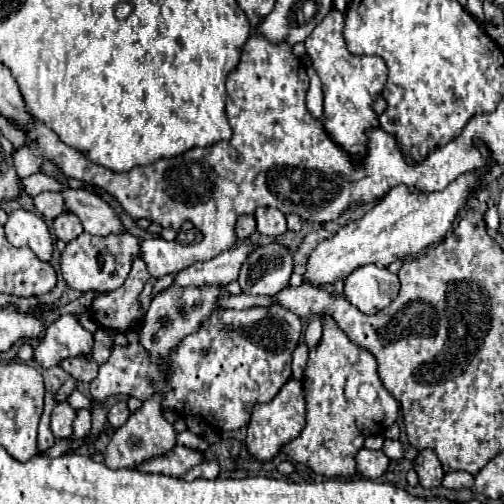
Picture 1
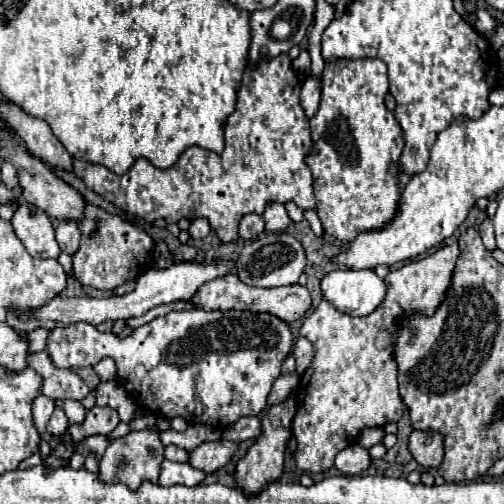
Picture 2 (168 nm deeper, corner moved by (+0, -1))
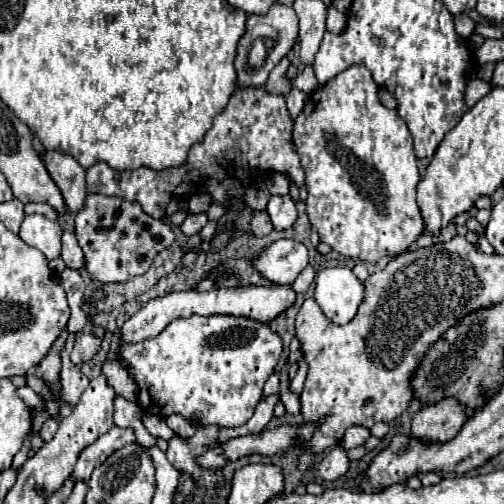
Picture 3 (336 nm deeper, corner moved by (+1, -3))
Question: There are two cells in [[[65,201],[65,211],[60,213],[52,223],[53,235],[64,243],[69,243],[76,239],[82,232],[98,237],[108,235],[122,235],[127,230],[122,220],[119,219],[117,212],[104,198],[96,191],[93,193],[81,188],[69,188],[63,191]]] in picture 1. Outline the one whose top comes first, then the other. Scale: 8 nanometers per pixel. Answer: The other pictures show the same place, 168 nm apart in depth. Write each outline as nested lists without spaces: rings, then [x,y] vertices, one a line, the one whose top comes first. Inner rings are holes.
[[[83,187],[69,188],[63,191],[63,197],[65,210],[78,215],[85,233],[106,237],[127,232],[114,208],[96,191],[90,193]]]
[[[65,210],[53,220],[52,230],[54,232],[53,235],[58,240],[64,241],[64,243],[73,241],[84,232],[82,220],[70,210]]]

